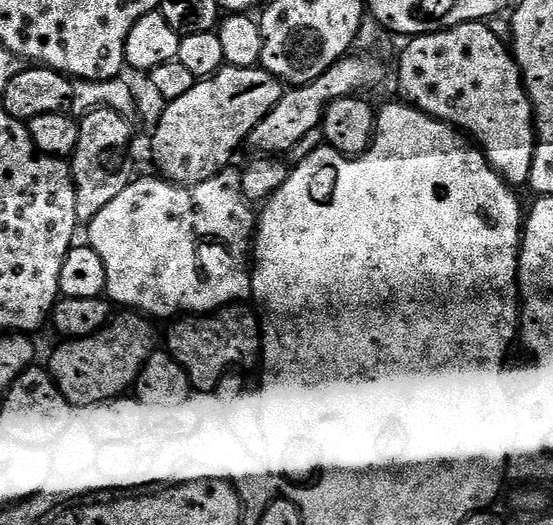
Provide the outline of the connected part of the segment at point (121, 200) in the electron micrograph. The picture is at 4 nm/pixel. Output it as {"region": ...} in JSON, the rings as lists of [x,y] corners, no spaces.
{"region":[[[225,170],[219,172],[214,178],[206,178],[197,184],[172,184],[170,181],[161,178],[159,175],[144,176],[141,180],[136,178],[129,179],[126,190],[122,194],[117,194],[94,218],[87,221],[88,240],[87,247],[93,248],[102,258],[102,266],[106,266],[106,286],[104,291],[107,299],[113,305],[119,306],[124,310],[135,310],[145,317],[168,316],[175,317],[177,314],[203,314],[206,312],[215,312],[217,308],[225,308],[228,304],[244,302],[252,295],[252,269],[250,267],[250,253],[254,248],[254,233],[258,223],[257,213],[252,213],[254,208],[253,201],[249,200],[244,194],[244,187],[240,184],[241,173],[239,171]]]}

